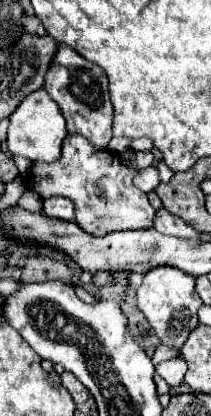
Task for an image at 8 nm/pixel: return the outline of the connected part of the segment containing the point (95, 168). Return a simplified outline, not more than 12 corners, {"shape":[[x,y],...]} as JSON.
{"shape":[[84,136],[32,164],[26,184],[66,196],[88,234],[148,230],[136,170]]}

